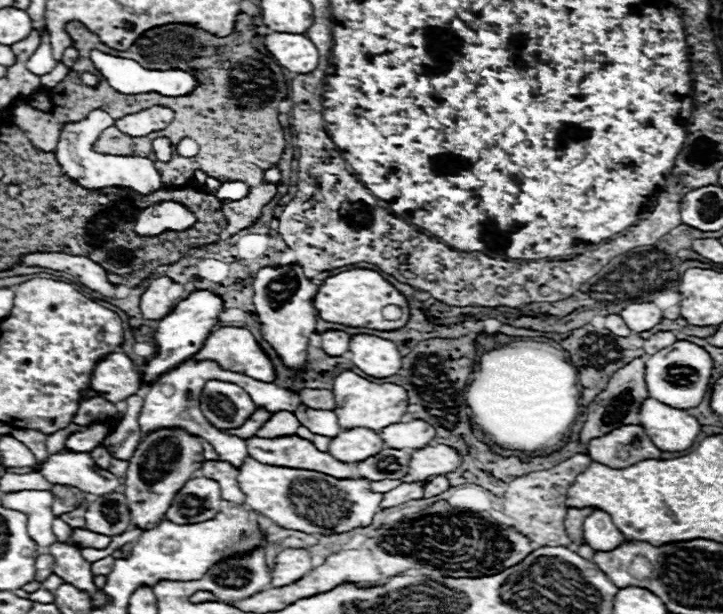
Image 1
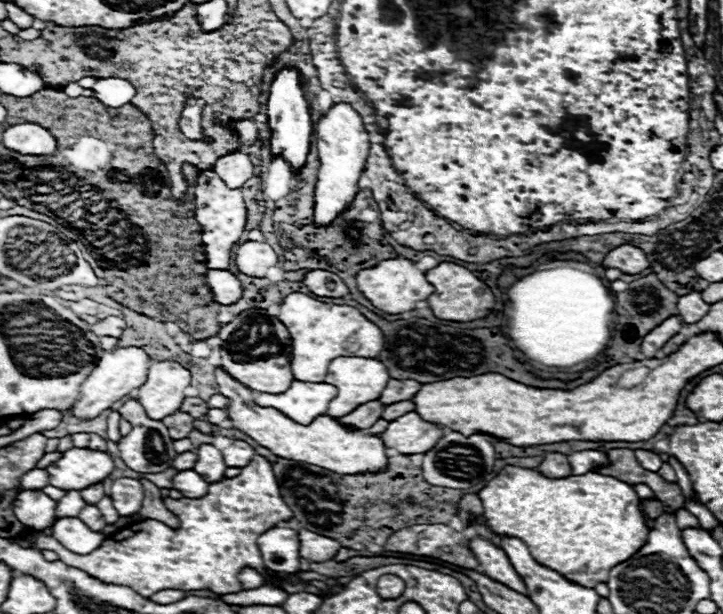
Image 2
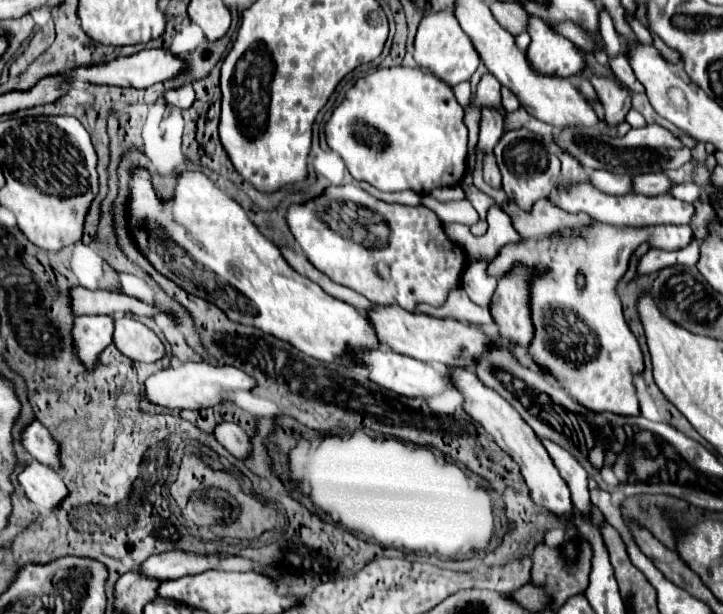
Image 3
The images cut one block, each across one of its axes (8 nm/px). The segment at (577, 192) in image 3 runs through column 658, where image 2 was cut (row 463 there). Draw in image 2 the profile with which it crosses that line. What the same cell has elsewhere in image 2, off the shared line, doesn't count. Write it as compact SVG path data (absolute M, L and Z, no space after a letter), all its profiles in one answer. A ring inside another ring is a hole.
M202 444L198 446L198 452L196 452L198 460L194 464L194 470L208 482L220 482L224 478L224 470L228 468L224 464L224 458L220 454L220 450L212 444Z

